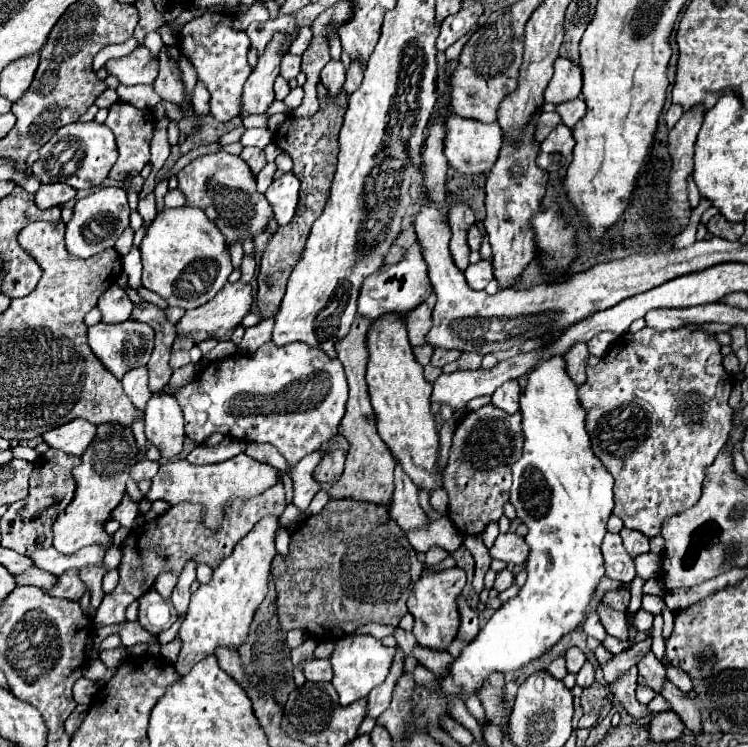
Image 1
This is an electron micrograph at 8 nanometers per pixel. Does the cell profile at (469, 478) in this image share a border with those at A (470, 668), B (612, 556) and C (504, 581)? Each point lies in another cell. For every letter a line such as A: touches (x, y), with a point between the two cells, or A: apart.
A: touches (520, 456)
B: apart
C: apart

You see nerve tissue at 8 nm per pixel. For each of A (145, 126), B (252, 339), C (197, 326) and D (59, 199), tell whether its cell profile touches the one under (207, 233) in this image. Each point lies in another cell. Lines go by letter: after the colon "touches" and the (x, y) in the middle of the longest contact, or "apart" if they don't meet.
A: apart
B: apart
C: touches (208, 300)
D: apart

